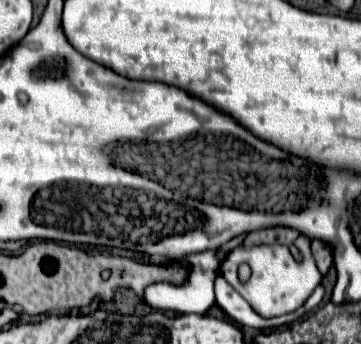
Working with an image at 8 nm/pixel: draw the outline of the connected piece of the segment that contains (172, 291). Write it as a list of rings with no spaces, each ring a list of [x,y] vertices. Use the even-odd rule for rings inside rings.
[[[205,250],[205,252],[197,252],[197,254],[189,254],[185,258],[181,258],[183,262],[189,264],[189,274],[187,280],[183,284],[171,284],[171,282],[155,282],[149,284],[145,288],[145,300],[159,310],[175,310],[181,314],[187,312],[197,312],[197,314],[205,314],[213,304],[215,304],[215,294],[213,294],[213,280],[219,274],[219,260],[217,260],[217,252],[215,250]]]

